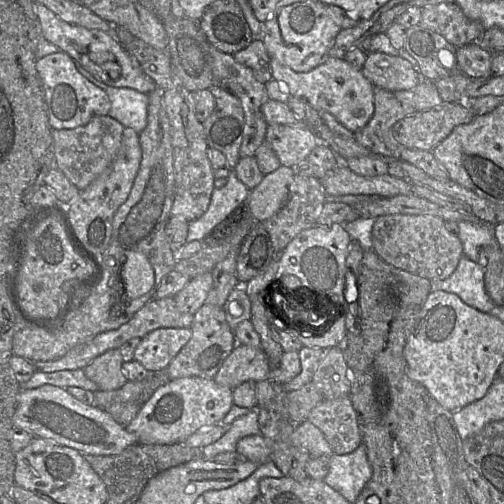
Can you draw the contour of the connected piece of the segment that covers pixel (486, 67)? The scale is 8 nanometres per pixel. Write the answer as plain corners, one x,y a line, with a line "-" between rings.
479,42
457,47
456,58
460,73
470,78
491,76
493,54
483,48

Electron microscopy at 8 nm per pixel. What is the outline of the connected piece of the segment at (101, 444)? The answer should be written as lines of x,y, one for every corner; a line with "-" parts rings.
49,384
21,390
12,421
15,428
27,431
33,437
52,440
83,454
117,455
138,443
137,436
117,423
104,409
83,403
64,388

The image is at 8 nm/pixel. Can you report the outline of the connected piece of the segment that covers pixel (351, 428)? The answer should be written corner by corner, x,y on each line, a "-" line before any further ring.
349,395
323,400
309,412
307,420
323,433
334,454
351,453
362,444
358,416

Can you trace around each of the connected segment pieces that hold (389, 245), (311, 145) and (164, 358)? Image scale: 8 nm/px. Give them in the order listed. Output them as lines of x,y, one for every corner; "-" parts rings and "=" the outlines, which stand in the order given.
387,214
379,216
372,229
372,250
387,264
422,278
446,279
463,256
457,234
450,232
444,220
432,215
=
268,124
265,142
276,153
281,165
296,166
318,145
323,144
309,127
=
158,328
141,338
134,360
150,372
169,366
191,338
191,328

